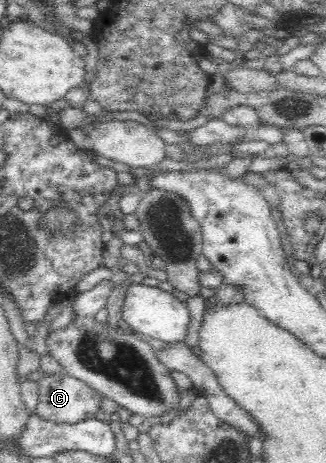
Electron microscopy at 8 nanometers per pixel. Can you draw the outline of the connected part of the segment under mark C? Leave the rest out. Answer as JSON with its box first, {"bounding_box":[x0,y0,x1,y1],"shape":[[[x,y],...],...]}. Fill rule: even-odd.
{"bounding_box":[34,374,101,426],"shape":[[[46,374],[35,382],[37,384],[37,404],[34,414],[45,422],[51,422],[55,426],[73,426],[77,422],[95,418],[101,411],[101,398],[95,390],[85,385],[81,380],[72,378],[67,374]]]}

